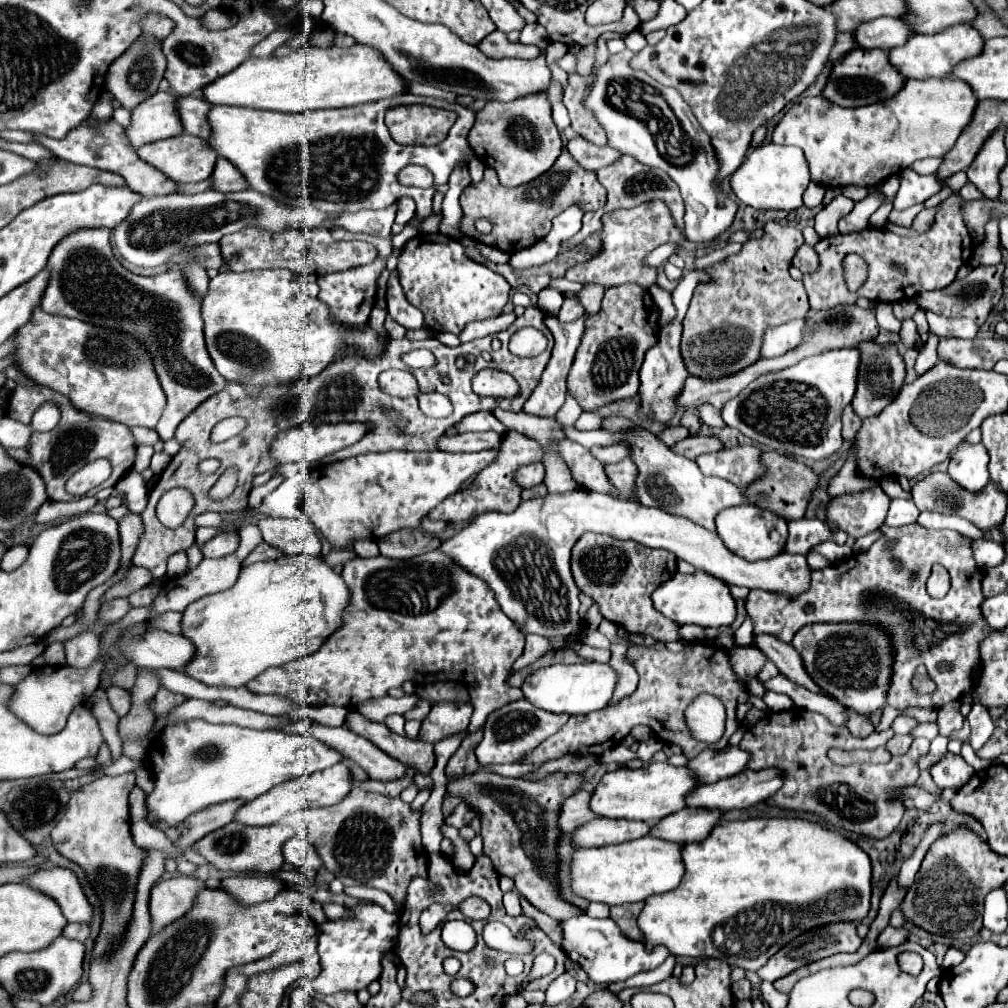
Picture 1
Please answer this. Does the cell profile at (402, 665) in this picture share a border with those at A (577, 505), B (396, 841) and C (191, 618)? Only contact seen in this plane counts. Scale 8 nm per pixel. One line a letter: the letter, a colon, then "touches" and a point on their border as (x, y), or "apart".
A: touches (488, 586)
B: touches (420, 833)
C: touches (322, 643)

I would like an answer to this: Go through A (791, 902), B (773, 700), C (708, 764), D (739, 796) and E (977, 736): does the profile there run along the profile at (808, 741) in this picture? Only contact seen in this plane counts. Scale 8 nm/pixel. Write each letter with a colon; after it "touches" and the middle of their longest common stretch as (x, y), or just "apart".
A: touches (838, 829)
B: touches (782, 710)
C: touches (749, 753)
D: touches (767, 768)
E: apart

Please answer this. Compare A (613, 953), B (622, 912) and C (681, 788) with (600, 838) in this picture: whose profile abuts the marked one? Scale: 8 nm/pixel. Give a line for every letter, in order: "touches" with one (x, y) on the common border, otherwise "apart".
A: apart
B: apart
C: touches (627, 819)

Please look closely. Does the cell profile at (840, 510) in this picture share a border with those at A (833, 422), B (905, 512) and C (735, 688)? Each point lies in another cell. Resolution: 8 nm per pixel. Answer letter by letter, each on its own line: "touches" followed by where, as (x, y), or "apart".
A: apart
B: touches (886, 514)
C: apart

